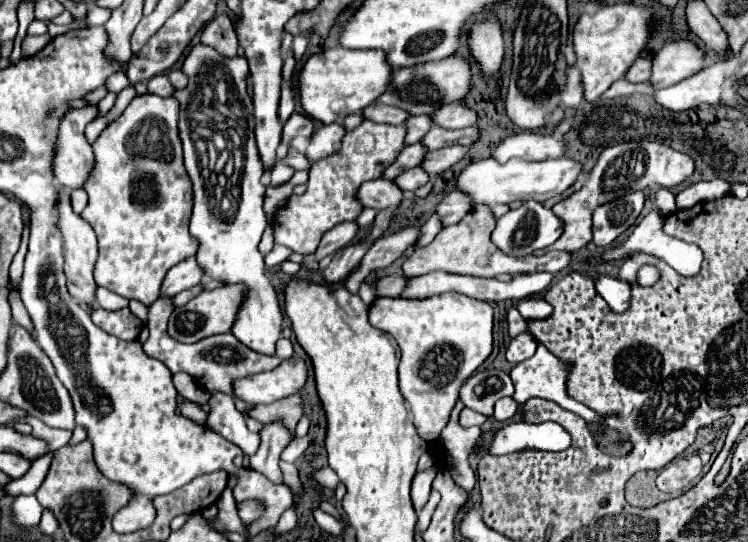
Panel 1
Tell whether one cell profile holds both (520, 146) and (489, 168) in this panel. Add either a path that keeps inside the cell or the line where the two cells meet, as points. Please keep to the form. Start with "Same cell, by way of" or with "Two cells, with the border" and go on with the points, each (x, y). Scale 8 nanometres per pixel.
Two cells, with the border (489, 155), (502, 164), (514, 158), (524, 159), (525, 161), (544, 161), (564, 156)

